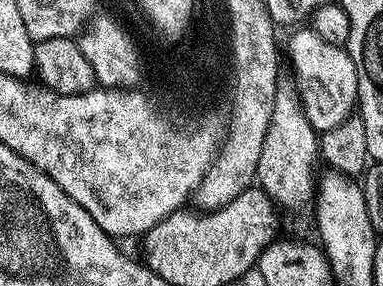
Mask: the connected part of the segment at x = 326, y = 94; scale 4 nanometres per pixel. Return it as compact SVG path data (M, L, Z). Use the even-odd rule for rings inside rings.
M303 27L290 37L290 61L298 76L302 107L316 131L325 131L344 123L358 103L358 76L350 54L341 45L324 43L313 29ZM302 88L302 89L301 89Z

